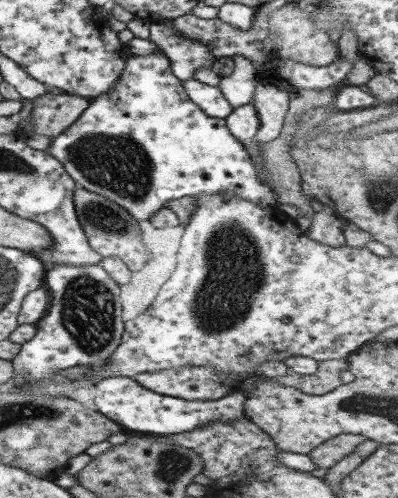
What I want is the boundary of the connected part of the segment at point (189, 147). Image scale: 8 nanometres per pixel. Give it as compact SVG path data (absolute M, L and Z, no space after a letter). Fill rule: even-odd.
M160 49L126 61L113 88L92 99L81 117L53 138L45 151L64 165L78 187L117 203L137 221L150 220L168 201L200 194L236 194L260 207L279 205L271 188L257 178L249 153L230 133L226 122L206 115L186 95L183 81L172 73L170 60Z

